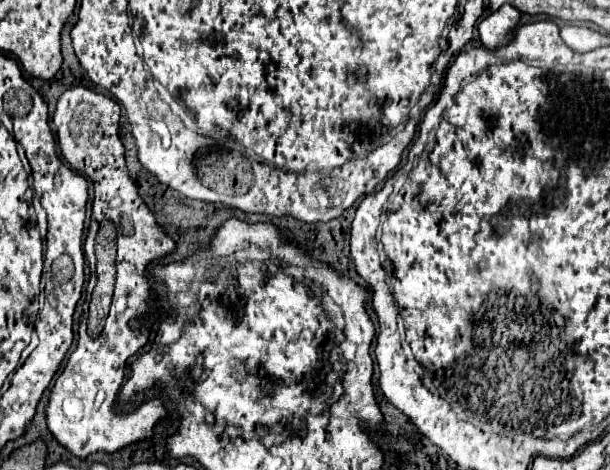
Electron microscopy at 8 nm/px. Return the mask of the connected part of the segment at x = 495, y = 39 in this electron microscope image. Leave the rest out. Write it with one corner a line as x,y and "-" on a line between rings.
504,4
500,10
492,12
478,24
482,44
486,48
496,48
504,42
510,42
514,38
514,30
520,24
520,16
522,12
516,10
512,4

